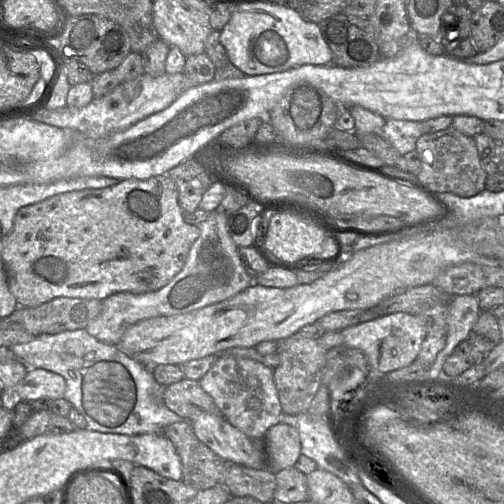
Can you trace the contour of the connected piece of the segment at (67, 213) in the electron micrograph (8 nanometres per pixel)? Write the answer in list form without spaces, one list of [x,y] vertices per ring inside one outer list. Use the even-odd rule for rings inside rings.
[[[168,175],[152,176],[144,180],[130,178],[119,180],[117,184],[106,188],[75,190],[54,195],[44,201],[20,208],[15,216],[13,229],[2,237],[2,260],[8,276],[9,289],[19,307],[37,307],[58,297],[103,300],[118,292],[141,294],[159,290],[167,285],[183,268],[190,248],[199,235],[197,225],[185,222],[184,212],[178,203],[178,189]]]

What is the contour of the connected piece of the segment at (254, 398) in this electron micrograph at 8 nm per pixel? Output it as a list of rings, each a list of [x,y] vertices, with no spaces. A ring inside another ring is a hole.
[[[223,353],[218,356],[199,383],[213,398],[222,416],[251,439],[264,438],[270,427],[280,423],[282,407],[273,369],[256,360]]]

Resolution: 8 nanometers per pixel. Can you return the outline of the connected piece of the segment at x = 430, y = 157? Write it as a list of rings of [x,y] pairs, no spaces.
[[[450,126],[445,130],[420,136],[416,142],[415,150],[421,163],[416,177],[419,182],[427,185],[430,189],[437,192],[453,193],[461,197],[473,197],[485,189],[488,175],[480,165],[481,158],[478,155],[473,137],[468,137]]]

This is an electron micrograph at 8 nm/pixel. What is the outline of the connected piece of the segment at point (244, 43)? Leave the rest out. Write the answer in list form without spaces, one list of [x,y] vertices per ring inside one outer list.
[[[265,3],[233,5],[230,20],[219,32],[219,41],[230,62],[245,76],[284,72],[297,66],[332,65],[332,52],[325,42],[318,24],[305,20],[293,9]]]

